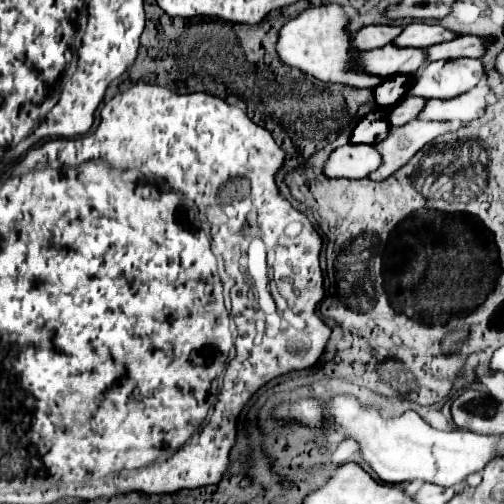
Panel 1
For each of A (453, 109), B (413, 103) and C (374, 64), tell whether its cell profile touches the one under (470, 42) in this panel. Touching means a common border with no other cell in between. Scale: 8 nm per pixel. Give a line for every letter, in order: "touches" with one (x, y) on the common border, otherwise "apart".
A: apart
B: apart
C: touches (426, 56)

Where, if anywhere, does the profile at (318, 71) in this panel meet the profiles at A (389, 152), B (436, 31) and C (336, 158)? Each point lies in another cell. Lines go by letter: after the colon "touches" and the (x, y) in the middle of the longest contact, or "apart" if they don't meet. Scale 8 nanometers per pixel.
A: apart
B: apart
C: apart

